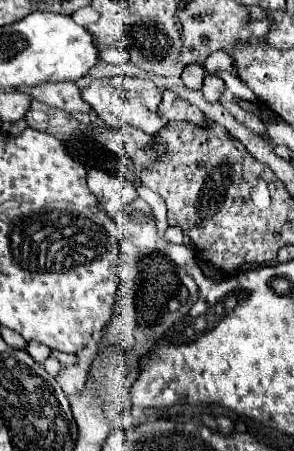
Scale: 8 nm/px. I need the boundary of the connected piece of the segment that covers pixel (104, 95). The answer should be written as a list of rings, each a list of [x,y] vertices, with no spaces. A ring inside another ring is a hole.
[[[116,76],[114,80],[92,80],[88,88],[82,90],[82,98],[94,108],[94,112],[104,120],[106,126],[118,128],[122,122],[126,122],[144,130],[146,134],[156,134],[162,126],[166,126],[166,122],[158,116],[160,90],[152,80],[128,76]]]

